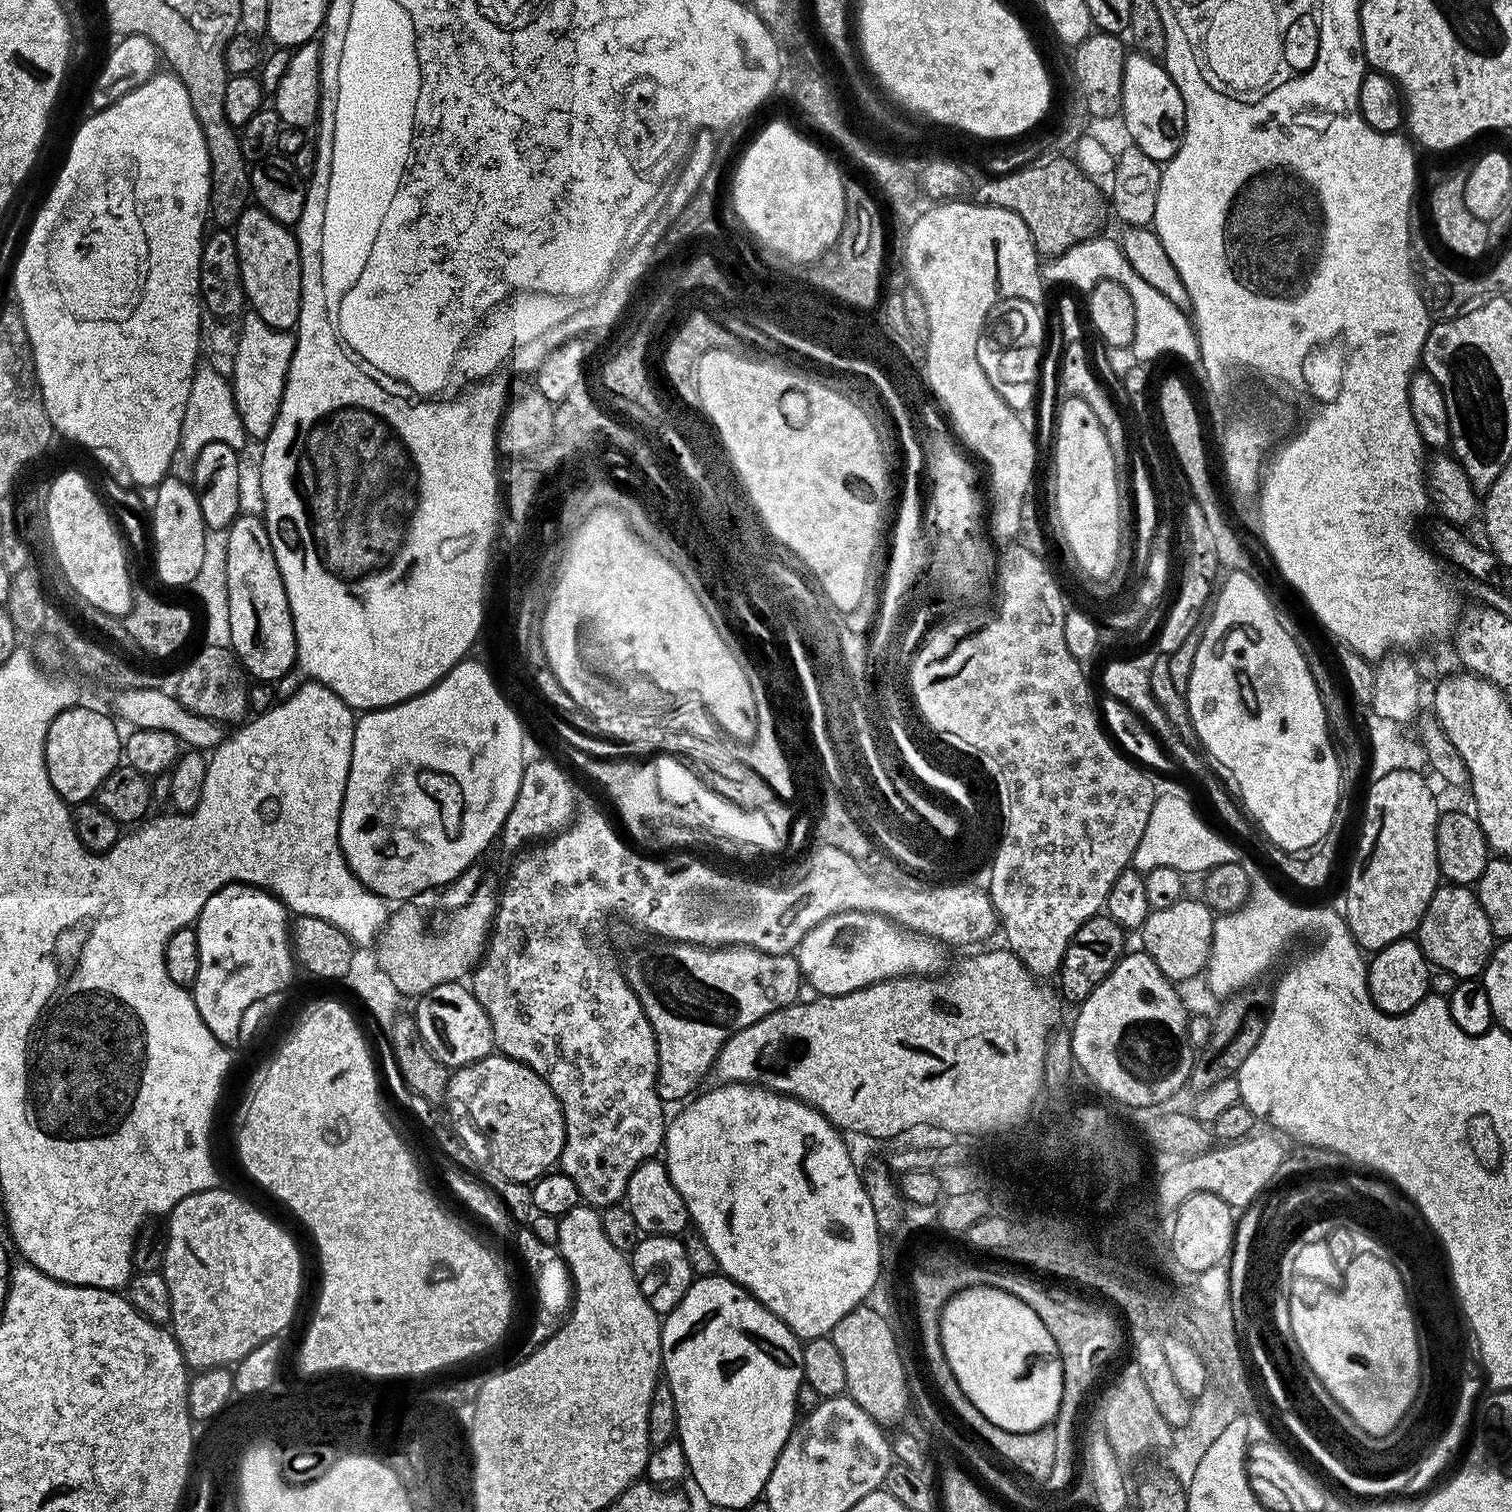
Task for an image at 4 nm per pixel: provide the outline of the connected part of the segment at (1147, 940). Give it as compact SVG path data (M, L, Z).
M1181 898L1166 909L1153 908L1138 929L1143 951L1157 963L1165 977L1173 982L1192 980L1208 966L1208 955L1212 952L1212 925L1214 912L1203 899Z

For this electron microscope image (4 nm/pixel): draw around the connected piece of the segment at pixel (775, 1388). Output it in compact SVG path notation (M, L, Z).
M713 1274L693 1279L692 1284L686 1290L682 1302L674 1306L674 1310L663 1317L660 1330L660 1358L662 1361L662 1376L670 1386L674 1394L674 1406L678 1410L678 1441L688 1459L688 1472L690 1480L702 1488L711 1507L718 1508L748 1508L757 1499L763 1497L764 1487L794 1431L794 1425L798 1420L796 1399L798 1390L804 1383L804 1367L802 1366L802 1354L804 1353L801 1341L795 1336L780 1319L774 1315L764 1304L761 1304L751 1292L747 1292L741 1284L735 1280L729 1280L723 1274Z

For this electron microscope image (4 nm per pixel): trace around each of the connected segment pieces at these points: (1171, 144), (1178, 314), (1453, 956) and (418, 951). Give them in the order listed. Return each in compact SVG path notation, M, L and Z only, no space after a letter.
M1132 54L1125 59L1120 107L1129 141L1156 161L1171 160L1184 136L1184 103L1178 86L1174 86L1159 59L1143 54Z
M1123 255L1114 256L1115 267L1108 264L1106 277L1117 280L1126 290L1130 290L1130 298L1134 298L1134 338L1130 352L1137 356L1140 362L1156 360L1159 356L1181 356L1184 360L1200 360L1200 344L1196 341L1196 329L1193 321L1186 315L1185 309L1174 306L1170 298L1162 298L1150 282L1142 282L1138 274L1134 274L1132 264Z
M1445 883L1437 887L1414 936L1429 965L1439 971L1449 972L1456 976L1457 981L1471 980L1483 973L1492 956L1494 937L1487 923L1486 914L1471 887Z
M472 903L455 909L444 929L420 931L416 912L411 905L397 905L390 913L374 942L374 964L388 975L403 997L419 998L442 984L459 983L467 979L479 965L486 950L494 918L482 920L482 910L470 910Z

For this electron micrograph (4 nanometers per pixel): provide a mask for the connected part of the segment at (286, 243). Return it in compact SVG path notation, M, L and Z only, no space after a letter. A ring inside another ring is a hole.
M248 206L234 225L234 235L236 237L236 245L238 246L238 258L240 259L240 273L242 274L242 282L244 283L244 295L247 303L250 305L251 311L256 312L262 318L262 322L266 322L272 328L281 330L295 329L298 318L300 317L300 291L302 290L302 266L300 265L300 244L296 241L296 233L289 225L279 224L273 216L266 214L264 209L259 206Z

